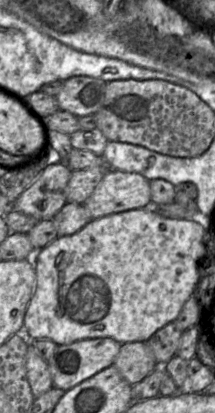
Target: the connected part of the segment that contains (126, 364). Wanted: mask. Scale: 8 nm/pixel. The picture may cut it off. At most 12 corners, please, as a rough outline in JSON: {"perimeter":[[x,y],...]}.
{"perimeter":[[123,343],[113,364],[132,386],[158,366],[148,343]]}

